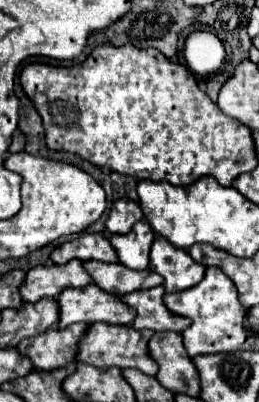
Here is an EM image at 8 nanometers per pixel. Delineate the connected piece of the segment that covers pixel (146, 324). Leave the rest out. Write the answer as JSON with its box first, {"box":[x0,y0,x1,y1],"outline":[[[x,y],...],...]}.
{"box":[121,286,191,332],"outline":[[[157,286],[151,290],[137,290],[121,298],[125,304],[137,310],[137,318],[133,322],[135,330],[149,328],[155,332],[163,332],[163,330],[183,332],[189,326],[191,322],[189,318],[169,312],[169,308],[163,302],[163,294],[165,294],[165,288]]]}

